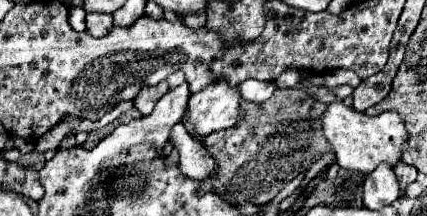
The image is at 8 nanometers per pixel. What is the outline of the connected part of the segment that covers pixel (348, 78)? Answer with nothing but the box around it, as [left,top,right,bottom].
[323,70,361,88]

